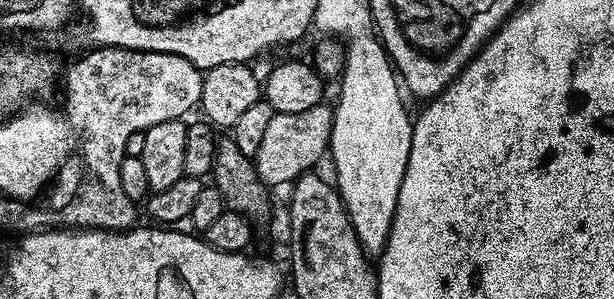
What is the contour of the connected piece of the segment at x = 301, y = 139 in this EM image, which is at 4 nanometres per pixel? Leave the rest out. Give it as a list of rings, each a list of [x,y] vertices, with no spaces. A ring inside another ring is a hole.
[[[319,105],[304,109],[304,113],[276,113],[260,141],[260,149],[252,156],[256,173],[267,187],[277,189],[293,184],[307,174],[327,154],[334,112],[329,106]],[[286,183],[286,184],[285,184]]]

